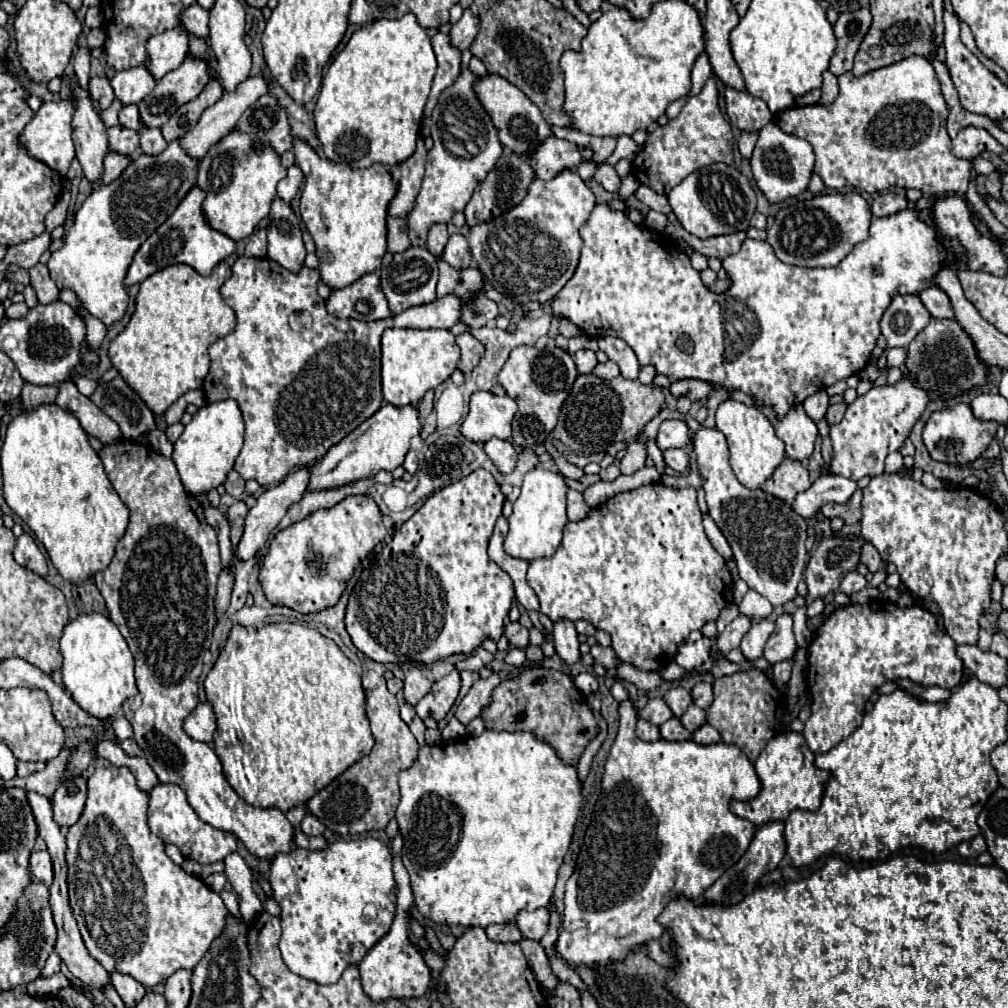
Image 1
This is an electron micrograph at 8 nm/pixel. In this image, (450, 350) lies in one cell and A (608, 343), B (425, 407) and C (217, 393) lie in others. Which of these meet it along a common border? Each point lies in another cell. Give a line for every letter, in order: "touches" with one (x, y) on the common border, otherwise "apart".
A: apart
B: touches (423, 396)
C: touches (381, 349)

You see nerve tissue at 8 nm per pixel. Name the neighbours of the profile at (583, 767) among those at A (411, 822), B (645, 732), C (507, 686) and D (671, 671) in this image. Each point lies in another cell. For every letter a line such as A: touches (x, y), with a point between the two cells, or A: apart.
A: touches (577, 775)
B: apart
C: touches (591, 739)
D: apart

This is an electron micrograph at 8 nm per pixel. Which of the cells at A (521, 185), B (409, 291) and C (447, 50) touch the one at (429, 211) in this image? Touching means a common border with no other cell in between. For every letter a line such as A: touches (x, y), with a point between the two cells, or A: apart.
A: touches (483, 179)
B: touches (418, 245)
C: touches (442, 92)

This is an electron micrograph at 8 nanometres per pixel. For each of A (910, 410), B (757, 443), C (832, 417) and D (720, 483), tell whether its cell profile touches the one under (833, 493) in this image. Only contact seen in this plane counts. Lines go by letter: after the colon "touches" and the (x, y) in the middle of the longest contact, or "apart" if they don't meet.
A: touches (840, 475)
B: apart
C: apart
D: touches (798, 513)

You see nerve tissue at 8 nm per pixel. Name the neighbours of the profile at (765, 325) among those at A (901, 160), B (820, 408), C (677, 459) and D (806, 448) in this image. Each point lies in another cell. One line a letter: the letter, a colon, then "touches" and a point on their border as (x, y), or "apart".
A: touches (952, 191)
B: touches (813, 393)
C: apart
D: touches (788, 411)

